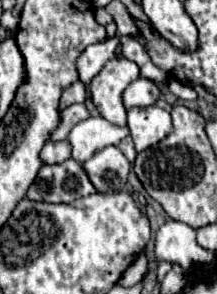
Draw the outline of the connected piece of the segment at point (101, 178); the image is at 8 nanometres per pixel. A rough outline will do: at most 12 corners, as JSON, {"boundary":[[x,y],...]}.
{"boundary":[[117,146],[83,166],[101,194],[125,188],[131,162]]}

